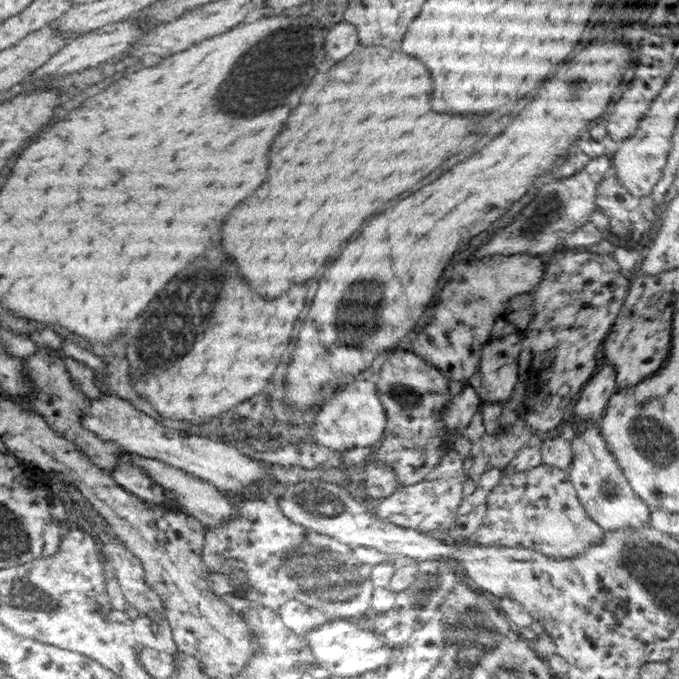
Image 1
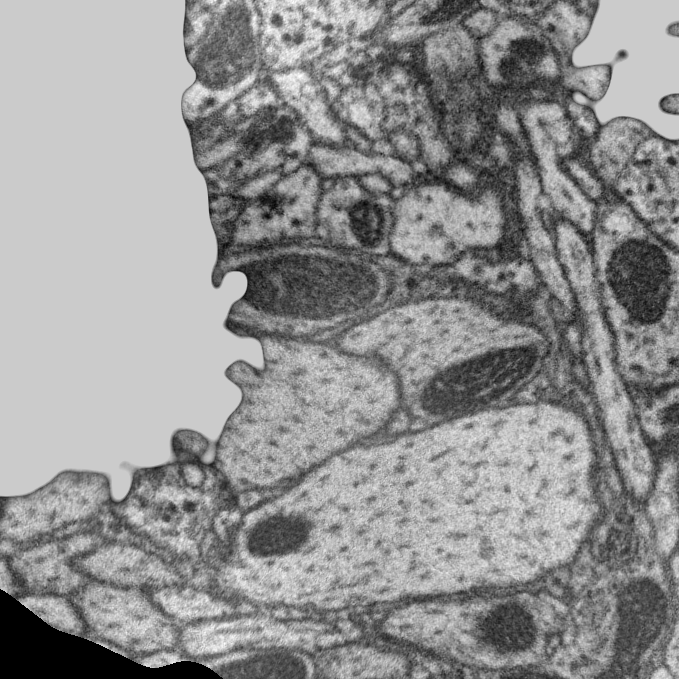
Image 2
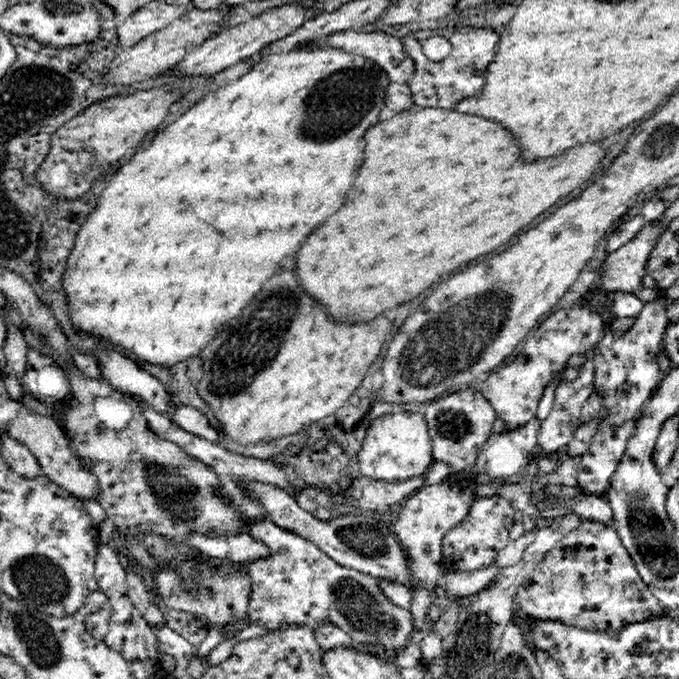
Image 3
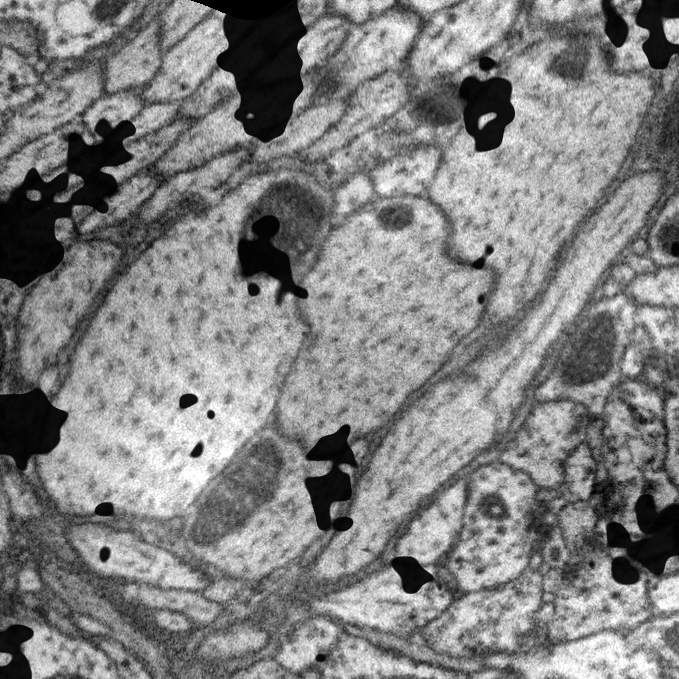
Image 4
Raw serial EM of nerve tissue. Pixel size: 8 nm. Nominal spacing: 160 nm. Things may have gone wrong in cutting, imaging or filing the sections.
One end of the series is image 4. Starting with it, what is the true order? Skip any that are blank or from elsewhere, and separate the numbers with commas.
4, 1, 3, 2

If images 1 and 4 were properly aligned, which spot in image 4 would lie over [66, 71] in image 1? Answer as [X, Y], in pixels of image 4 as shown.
[141, 195]

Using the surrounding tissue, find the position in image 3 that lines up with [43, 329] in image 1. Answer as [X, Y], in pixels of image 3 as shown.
[105, 372]

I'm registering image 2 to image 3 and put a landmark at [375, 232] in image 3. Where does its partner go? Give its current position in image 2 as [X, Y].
[338, 408]

